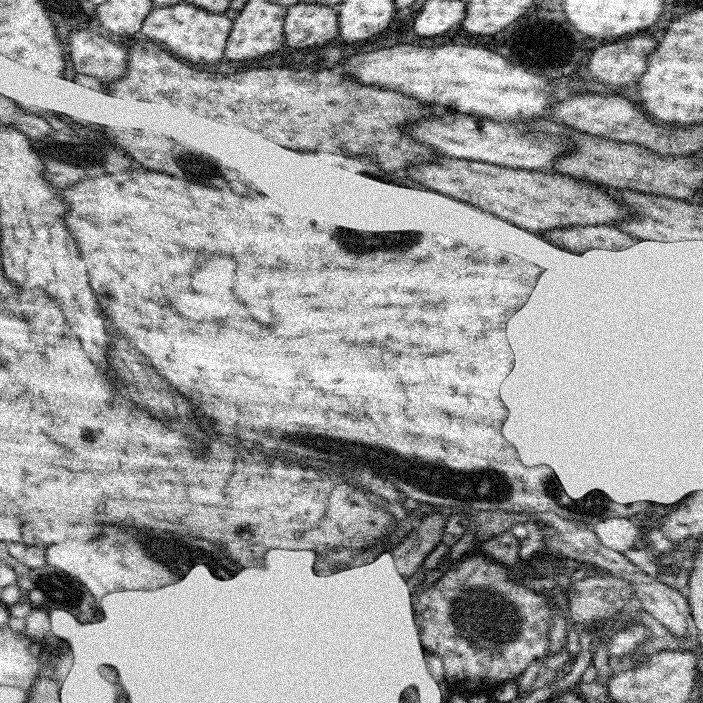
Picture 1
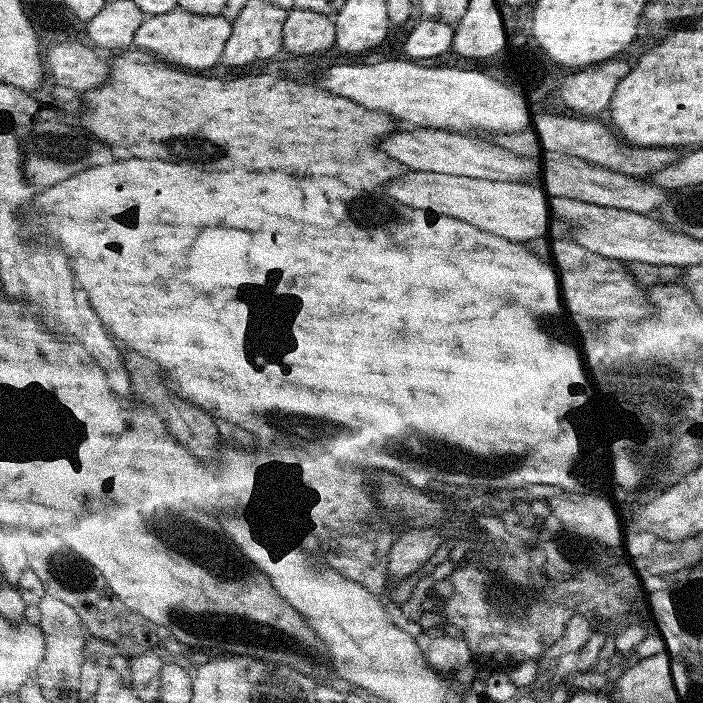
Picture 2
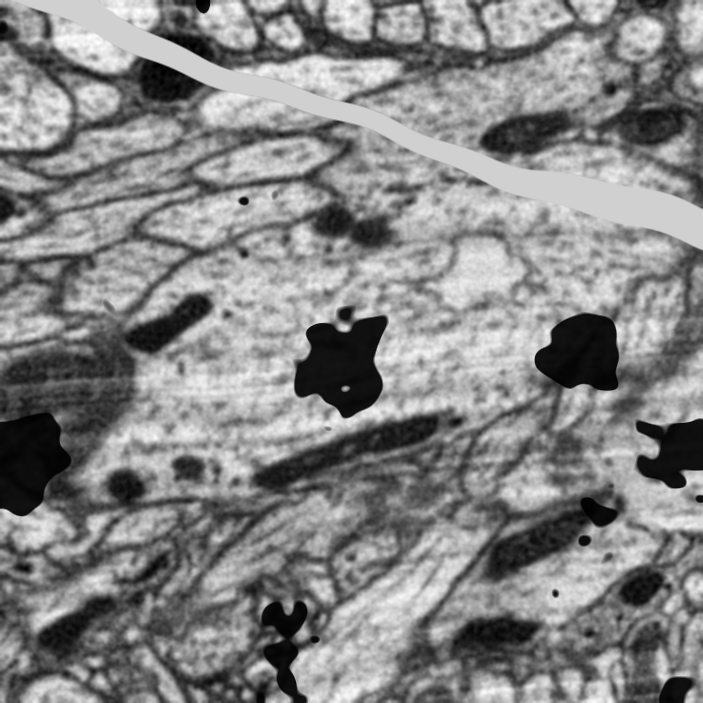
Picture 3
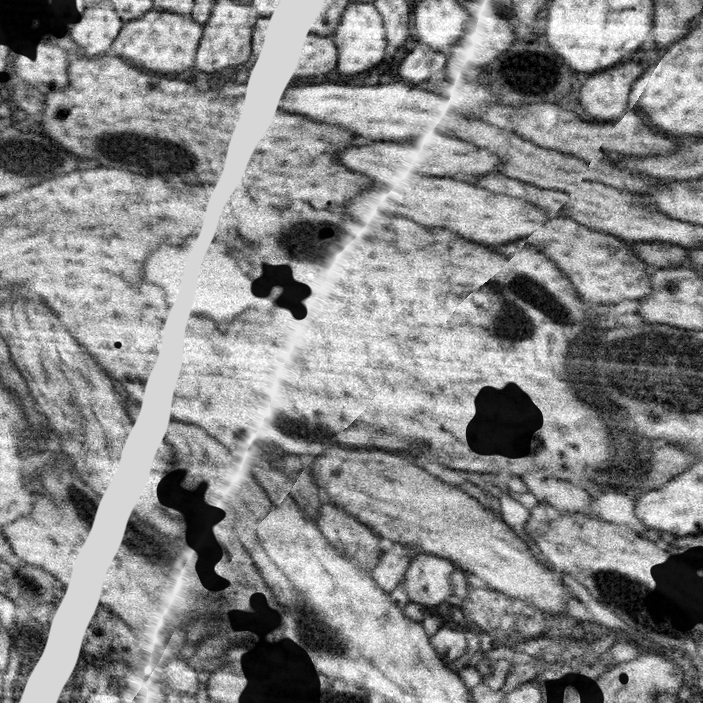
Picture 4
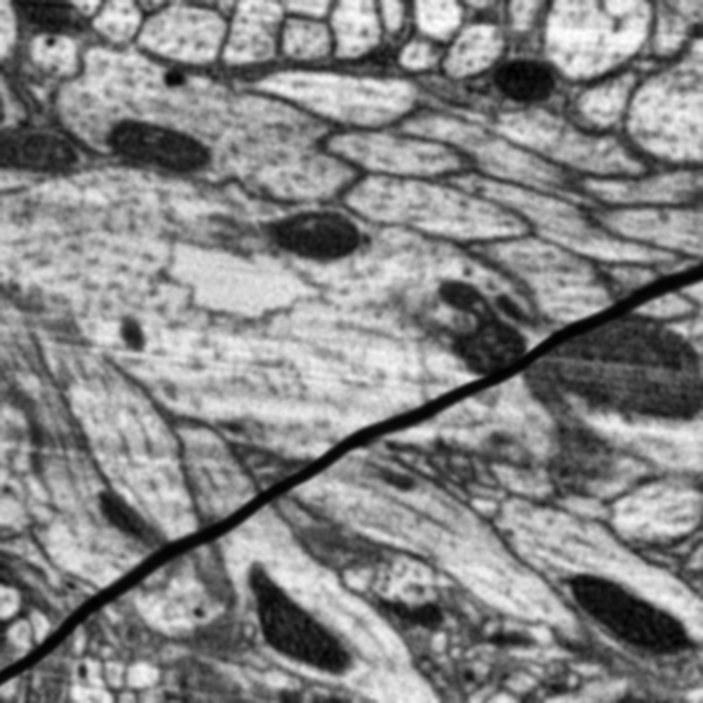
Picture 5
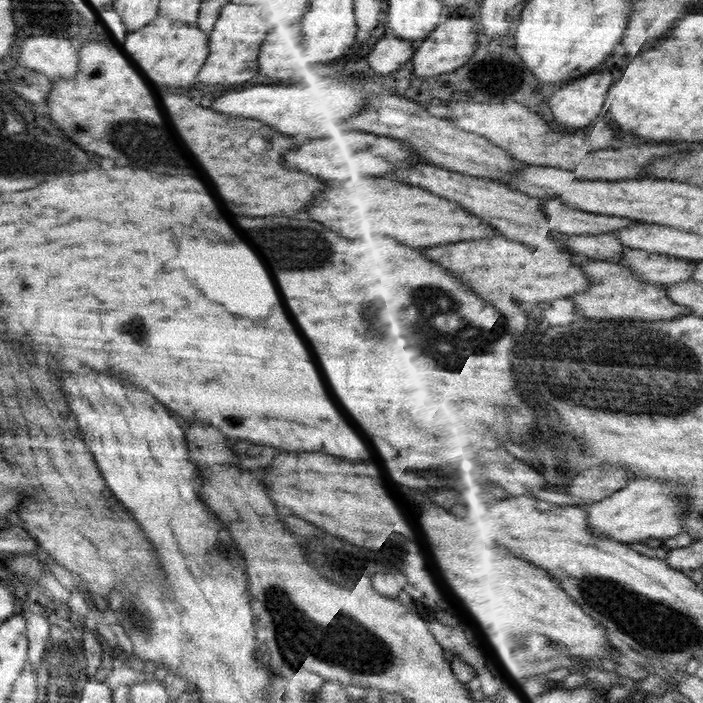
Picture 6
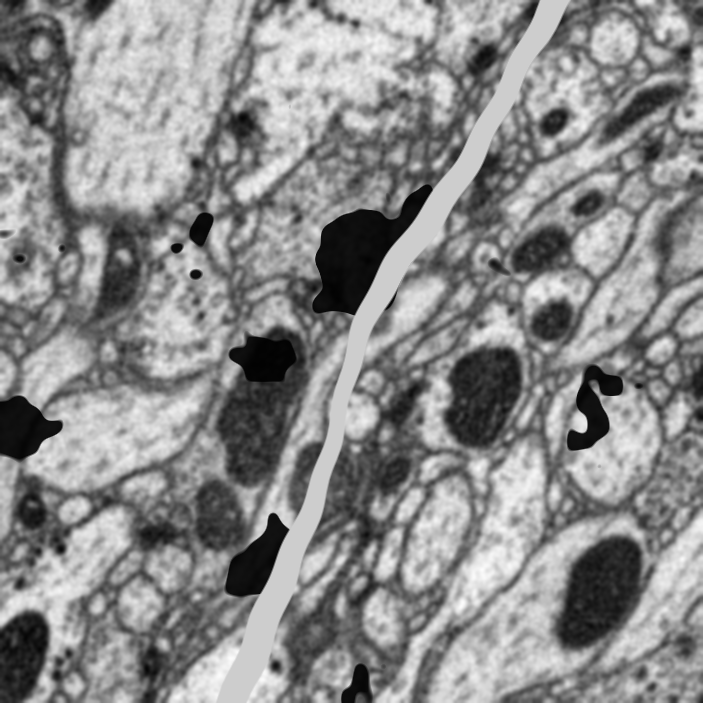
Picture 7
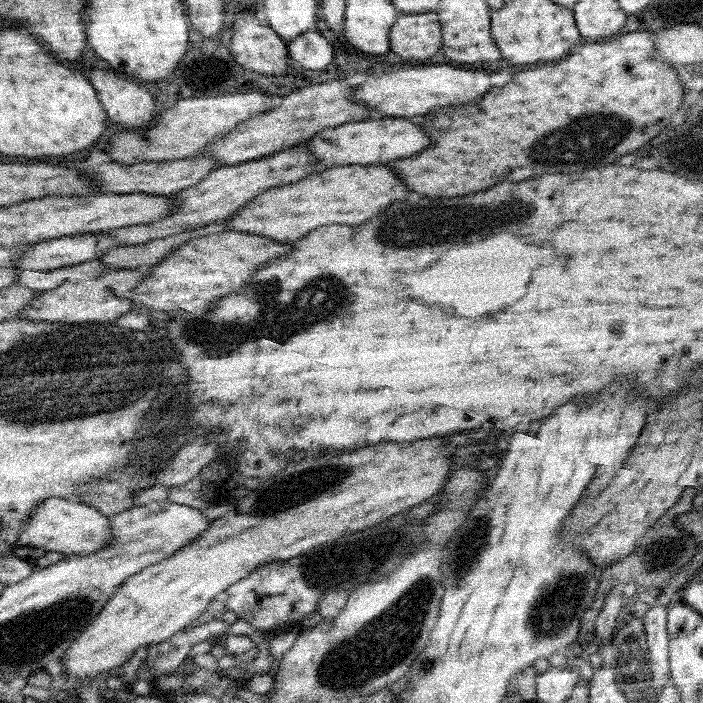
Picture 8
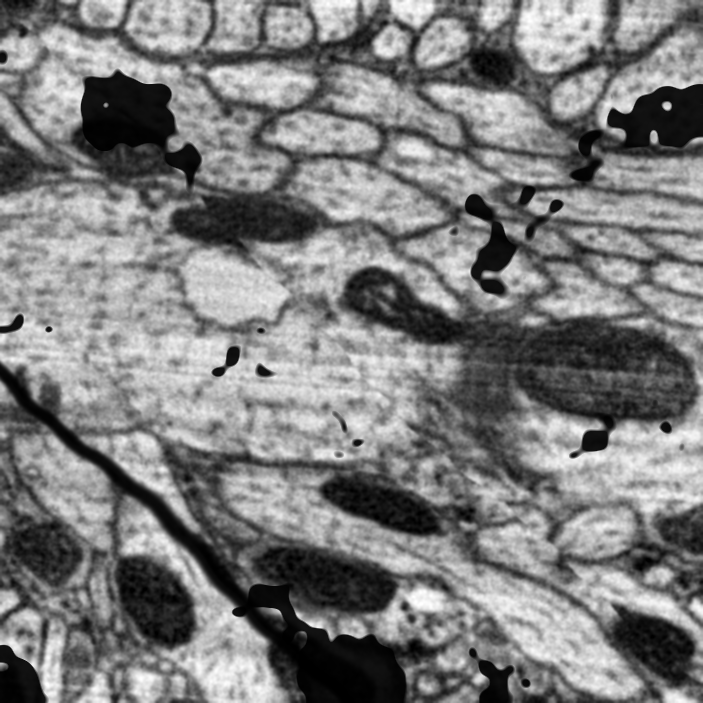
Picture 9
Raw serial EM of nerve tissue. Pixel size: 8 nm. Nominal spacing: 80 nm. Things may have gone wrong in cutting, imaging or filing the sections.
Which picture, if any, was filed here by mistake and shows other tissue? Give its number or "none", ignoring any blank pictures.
7

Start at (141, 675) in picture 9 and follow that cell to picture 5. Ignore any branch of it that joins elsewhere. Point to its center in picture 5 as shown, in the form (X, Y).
(144, 673)

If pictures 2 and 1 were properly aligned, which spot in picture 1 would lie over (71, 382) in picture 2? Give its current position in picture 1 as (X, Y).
(71, 393)

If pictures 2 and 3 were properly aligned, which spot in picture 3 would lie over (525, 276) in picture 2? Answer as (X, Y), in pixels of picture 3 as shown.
(179, 286)

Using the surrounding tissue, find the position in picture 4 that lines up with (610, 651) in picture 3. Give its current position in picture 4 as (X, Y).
(94, 664)

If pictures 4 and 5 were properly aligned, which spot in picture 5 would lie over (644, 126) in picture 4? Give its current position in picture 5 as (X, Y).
(633, 150)

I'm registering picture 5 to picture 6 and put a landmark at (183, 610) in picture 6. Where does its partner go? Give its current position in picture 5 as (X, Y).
(166, 585)

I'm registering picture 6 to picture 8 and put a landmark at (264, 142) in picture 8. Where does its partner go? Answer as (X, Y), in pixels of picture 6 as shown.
(432, 148)

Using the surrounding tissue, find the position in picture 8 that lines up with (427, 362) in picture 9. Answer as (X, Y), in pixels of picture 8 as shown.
(250, 359)

